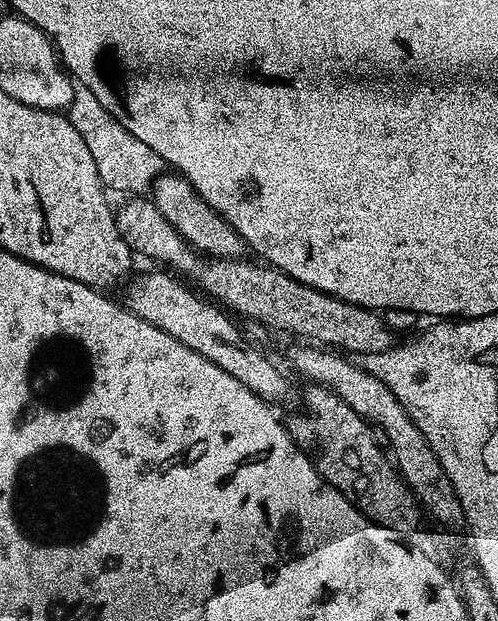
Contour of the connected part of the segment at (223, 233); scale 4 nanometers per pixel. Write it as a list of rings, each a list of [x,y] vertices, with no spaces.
[[[178,173],[160,175],[153,184],[153,202],[170,225],[173,225],[177,233],[195,251],[215,259],[238,259],[244,254],[245,244],[240,235],[199,196],[193,184],[182,175]]]

